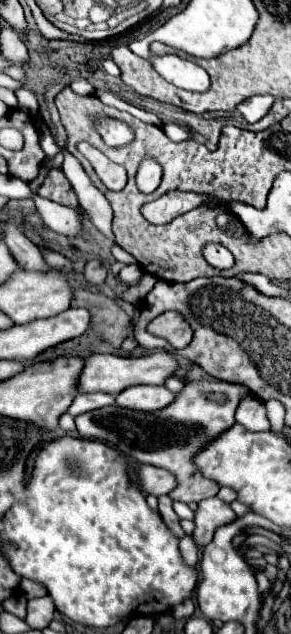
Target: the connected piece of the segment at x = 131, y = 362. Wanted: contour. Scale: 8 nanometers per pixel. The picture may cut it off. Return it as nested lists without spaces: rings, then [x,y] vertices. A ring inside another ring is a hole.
[[[156,351],[144,357],[120,357],[120,355],[90,355],[86,359],[84,371],[78,381],[78,393],[102,391],[102,393],[122,393],[134,385],[164,385],[168,377],[178,371],[178,359],[168,351]]]

